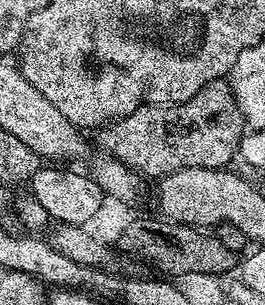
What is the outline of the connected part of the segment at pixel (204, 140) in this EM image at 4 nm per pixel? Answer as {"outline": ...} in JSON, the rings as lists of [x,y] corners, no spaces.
{"outline":[[[220,79],[203,86],[199,94],[182,104],[143,104],[122,120],[112,121],[100,135],[102,146],[112,159],[123,162],[142,177],[164,178],[189,167],[224,169],[232,165],[246,128],[232,88]]]}

